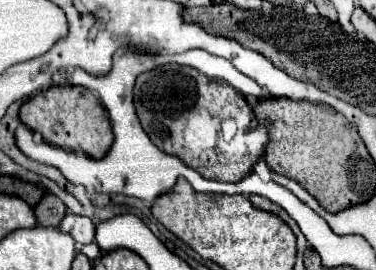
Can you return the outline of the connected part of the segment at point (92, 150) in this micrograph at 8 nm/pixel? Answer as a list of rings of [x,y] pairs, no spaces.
[[[53,85],[49,89],[43,89],[21,105],[19,119],[29,129],[41,133],[47,143],[71,151],[83,151],[93,159],[101,159],[113,143],[109,115],[97,95],[85,87]]]

